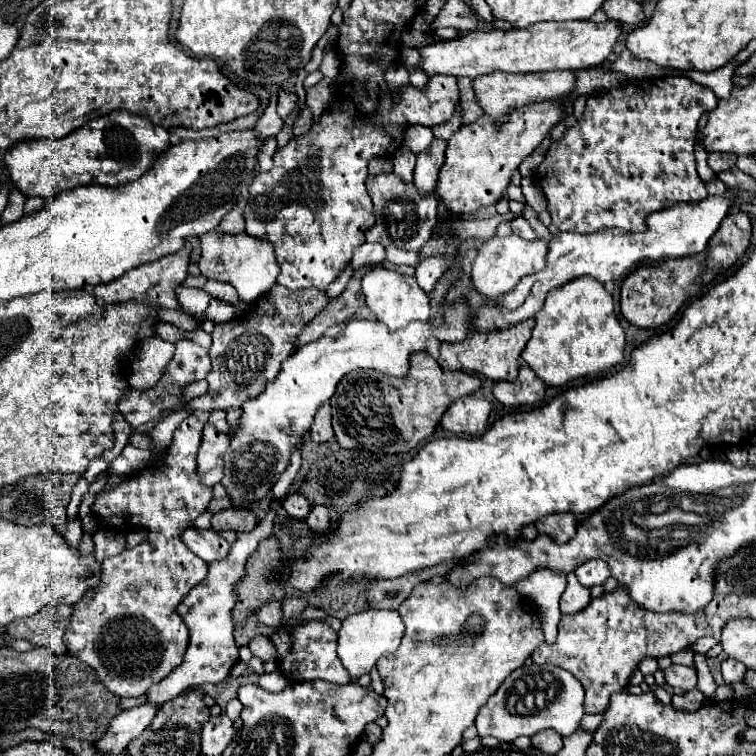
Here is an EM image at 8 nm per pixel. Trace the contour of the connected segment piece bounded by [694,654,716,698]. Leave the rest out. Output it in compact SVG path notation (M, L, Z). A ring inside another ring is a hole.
M694 654L694 662L696 662L696 670L698 670L698 690L710 698L716 692L716 682L706 666L706 658L704 654Z

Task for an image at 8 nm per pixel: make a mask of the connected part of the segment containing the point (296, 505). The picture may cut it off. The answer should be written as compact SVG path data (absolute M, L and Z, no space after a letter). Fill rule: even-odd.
M298 492L286 496L286 500L282 504L284 504L288 516L296 518L296 520L304 520L310 514L310 510L312 510L312 504L302 494L298 494Z

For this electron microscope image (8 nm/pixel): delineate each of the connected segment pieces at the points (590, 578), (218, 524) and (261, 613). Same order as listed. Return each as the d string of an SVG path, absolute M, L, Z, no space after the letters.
M586 560L582 564L578 564L578 568L574 570L574 574L578 576L578 580L584 584L584 586L598 586L598 584L604 584L606 578L610 576L610 570L608 570L608 564L604 560Z
M226 508L226 510L218 512L218 514L214 514L210 522L212 522L214 532L226 532L226 530L250 532L256 526L256 516L250 510Z
M270 602L270 604L264 604L264 606L262 606L262 608L258 608L254 614L256 614L256 618L258 618L262 624L280 626L280 618L282 618L280 602Z

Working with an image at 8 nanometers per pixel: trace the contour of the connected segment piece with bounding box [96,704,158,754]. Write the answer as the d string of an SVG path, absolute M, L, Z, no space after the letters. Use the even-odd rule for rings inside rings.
M142 704L142 706L120 712L118 716L112 718L110 728L100 738L96 748L102 754L124 752L128 742L138 738L138 734L142 734L142 730L152 722L156 712L158 712L158 706L152 706L152 704Z

